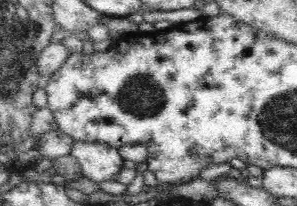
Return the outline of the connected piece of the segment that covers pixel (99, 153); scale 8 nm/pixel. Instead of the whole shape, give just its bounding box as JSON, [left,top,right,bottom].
[70,141,125,183]

